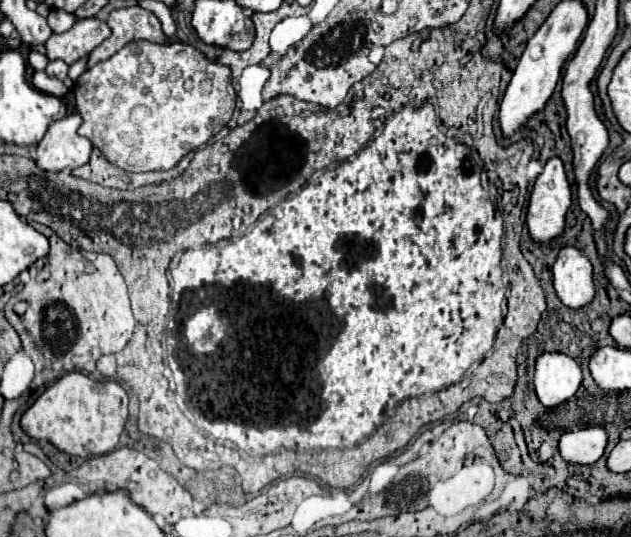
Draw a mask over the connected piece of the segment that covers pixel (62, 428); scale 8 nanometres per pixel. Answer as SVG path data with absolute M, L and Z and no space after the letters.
M69 372L53 382L23 414L21 428L35 440L47 440L61 452L89 458L111 452L127 422L127 394L113 380L91 380L81 372Z

